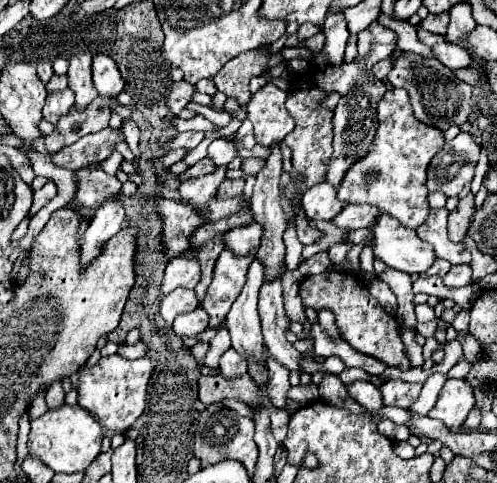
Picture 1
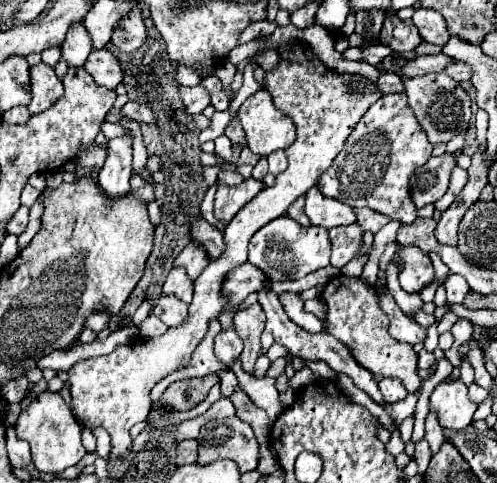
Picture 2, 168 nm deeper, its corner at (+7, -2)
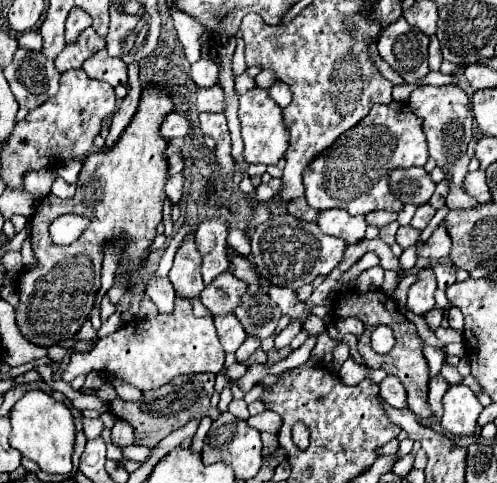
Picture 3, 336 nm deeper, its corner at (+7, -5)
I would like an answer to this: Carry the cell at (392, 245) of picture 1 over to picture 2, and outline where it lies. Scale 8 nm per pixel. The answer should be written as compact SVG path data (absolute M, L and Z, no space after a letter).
M398 245L392 263L398 267L400 285L408 293L420 293L434 279L430 255L414 245Z

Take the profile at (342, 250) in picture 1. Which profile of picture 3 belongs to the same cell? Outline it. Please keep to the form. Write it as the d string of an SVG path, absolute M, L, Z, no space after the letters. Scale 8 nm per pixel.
M290 214L286 216L272 216L272 220L266 220L252 232L252 256L258 264L258 272L262 278L266 278L272 286L284 286L284 288L302 288L304 284L310 284L318 276L330 274L342 260L346 242L328 234L322 234L318 224L310 224L304 220L298 220Z

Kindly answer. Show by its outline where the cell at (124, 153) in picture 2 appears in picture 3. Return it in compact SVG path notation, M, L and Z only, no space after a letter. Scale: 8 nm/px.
M138 62L128 66L128 94L122 100L122 104L118 106L118 110L112 116L112 124L110 124L110 134L106 138L106 146L112 148L116 144L116 140L120 138L120 134L126 130L126 126L130 124L136 108L138 108L138 100L140 100L140 92L142 92L142 84L138 80Z

